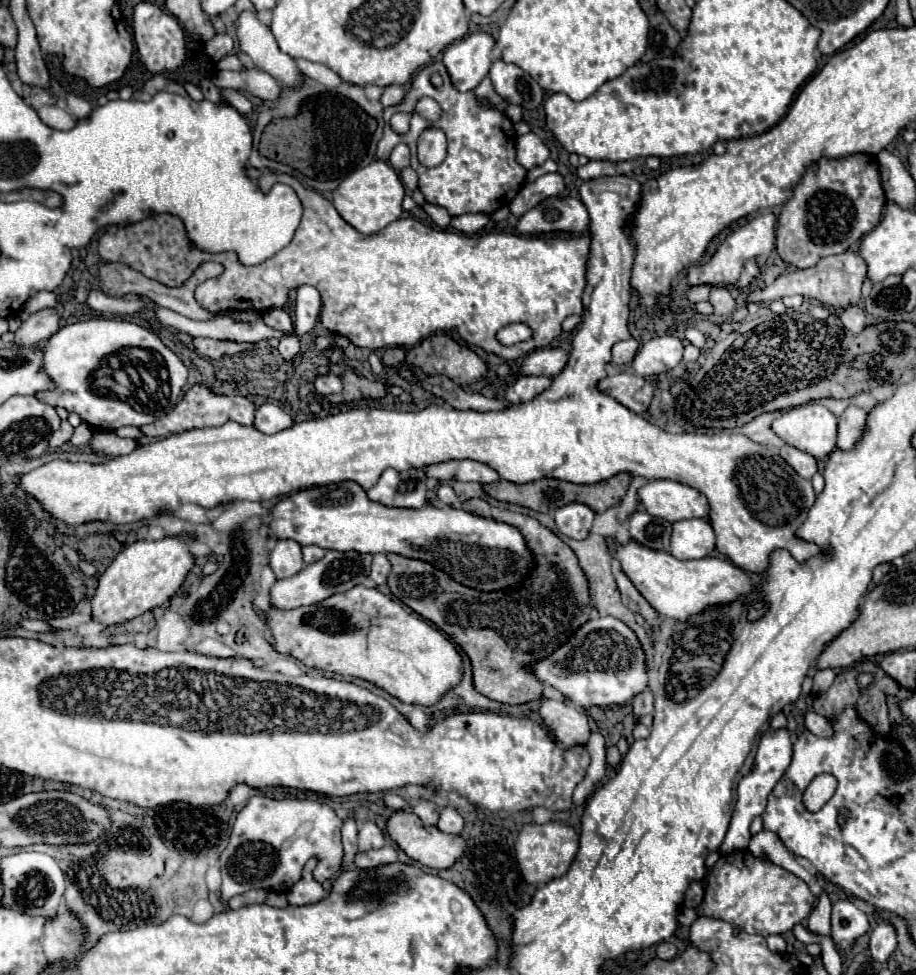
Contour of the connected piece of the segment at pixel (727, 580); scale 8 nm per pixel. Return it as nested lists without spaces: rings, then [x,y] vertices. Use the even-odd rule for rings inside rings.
[[[629,540],[627,546],[609,542],[613,556],[621,562],[621,568],[629,580],[641,590],[643,598],[661,614],[663,618],[673,618],[685,622],[689,616],[701,614],[719,604],[733,604],[745,594],[755,592],[755,584],[739,566],[721,558],[701,558],[701,560],[677,560],[667,552],[645,550],[637,542]]]

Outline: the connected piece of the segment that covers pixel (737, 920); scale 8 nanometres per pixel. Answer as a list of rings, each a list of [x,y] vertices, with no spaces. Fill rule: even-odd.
[[[735,850],[723,854],[713,868],[707,868],[707,886],[703,902],[697,906],[697,916],[725,920],[747,934],[771,936],[785,934],[795,924],[803,922],[811,914],[815,900],[817,898],[801,878],[773,864],[765,854],[755,856],[749,850]]]

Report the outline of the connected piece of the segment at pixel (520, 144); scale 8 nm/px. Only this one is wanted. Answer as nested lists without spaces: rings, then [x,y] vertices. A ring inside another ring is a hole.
[[[533,132],[525,134],[525,136],[519,136],[517,142],[515,142],[515,150],[517,150],[517,162],[525,170],[537,168],[537,166],[541,166],[549,158],[547,146]]]

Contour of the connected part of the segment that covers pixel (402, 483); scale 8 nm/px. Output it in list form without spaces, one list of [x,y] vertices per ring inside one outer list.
[[[389,468],[367,492],[367,498],[391,508],[421,508],[427,502],[425,480],[423,470],[397,472]]]

